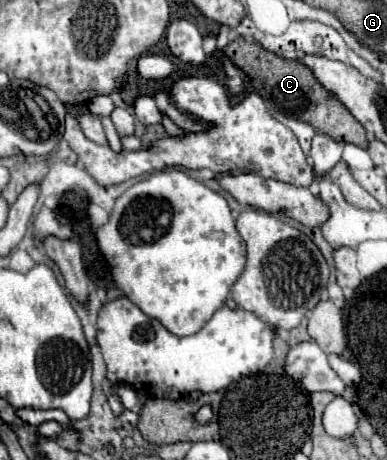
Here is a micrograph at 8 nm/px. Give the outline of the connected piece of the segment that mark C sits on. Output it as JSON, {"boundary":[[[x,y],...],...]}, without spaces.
{"boundary":[[[238,36],[236,40],[232,40],[224,50],[222,50],[224,56],[228,56],[240,70],[244,70],[252,82],[254,82],[254,88],[256,92],[268,100],[274,110],[290,116],[290,118],[296,118],[296,120],[302,120],[302,122],[308,122],[312,124],[318,132],[322,134],[328,134],[332,136],[334,140],[338,142],[352,142],[356,146],[362,146],[366,148],[368,140],[366,140],[366,132],[364,132],[364,126],[348,112],[348,108],[332,94],[328,92],[316,78],[314,74],[310,72],[310,68],[306,68],[304,64],[296,62],[296,60],[286,60],[286,58],[280,58],[276,56],[274,52],[268,52],[264,50],[262,46],[258,44],[248,44],[242,36]]]}

